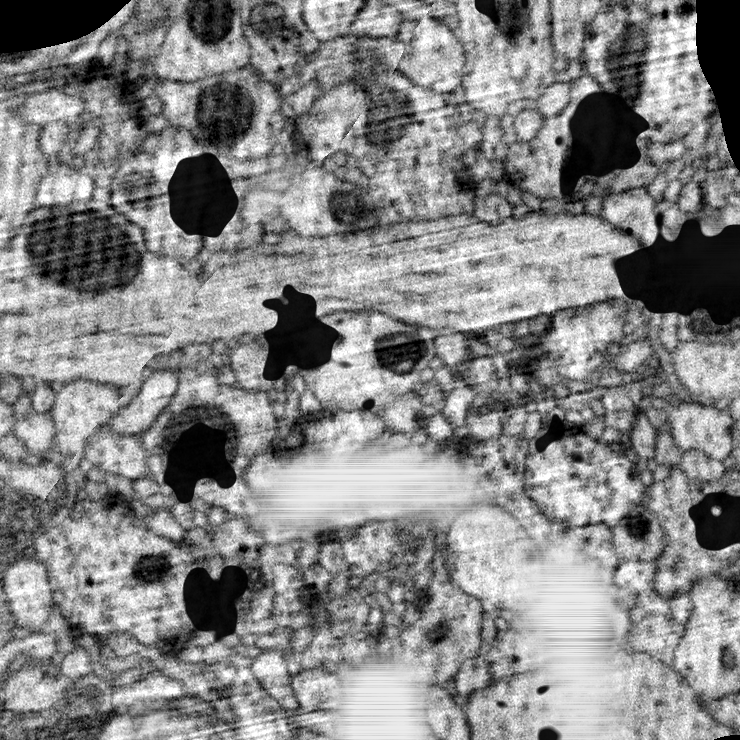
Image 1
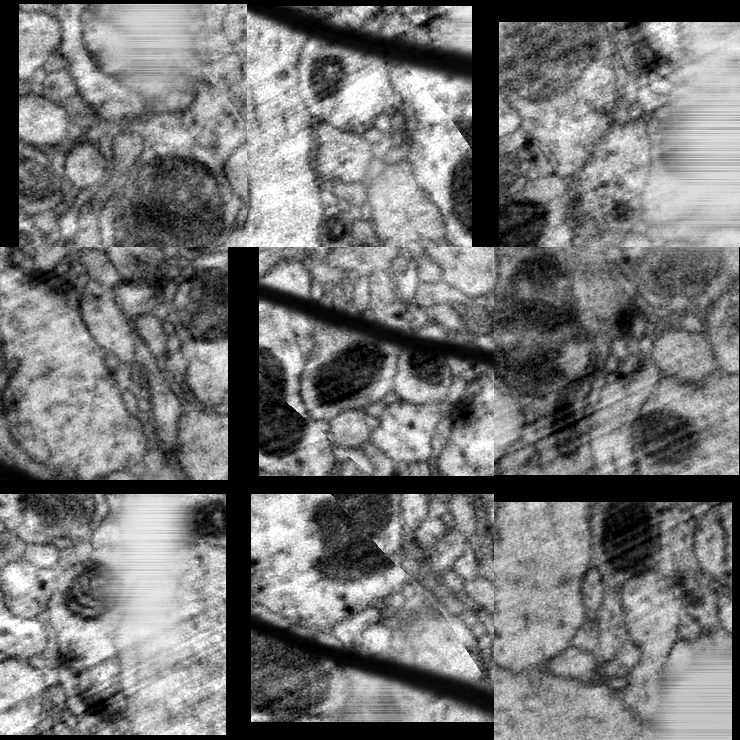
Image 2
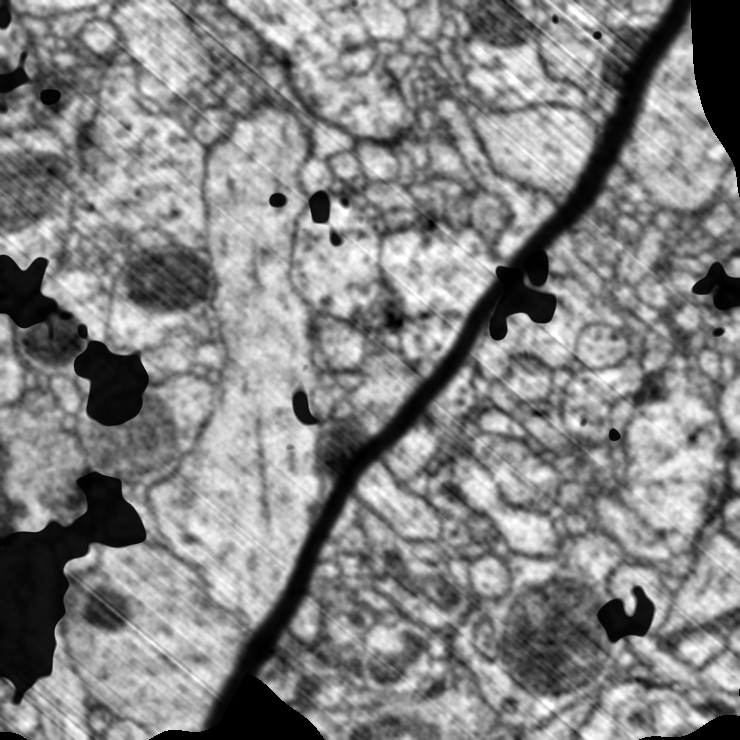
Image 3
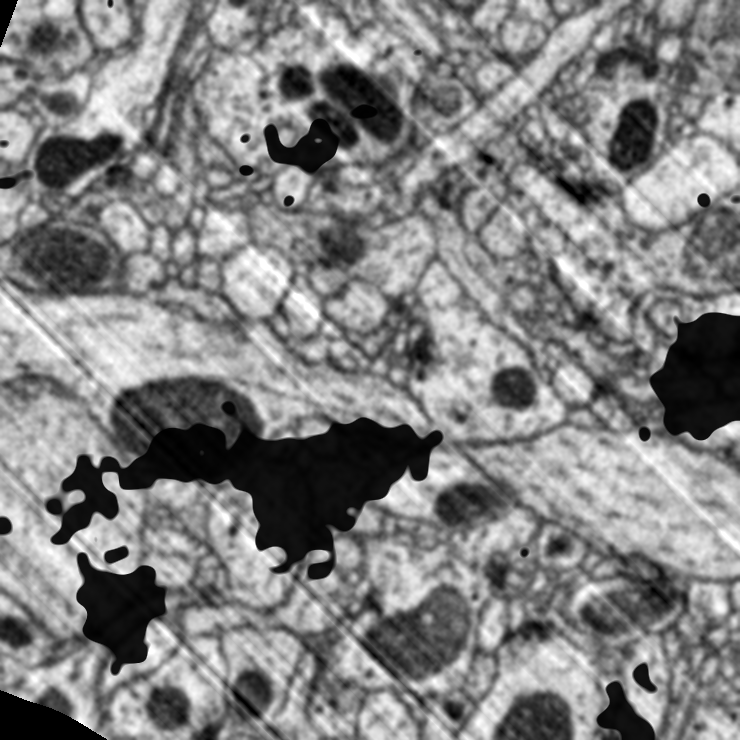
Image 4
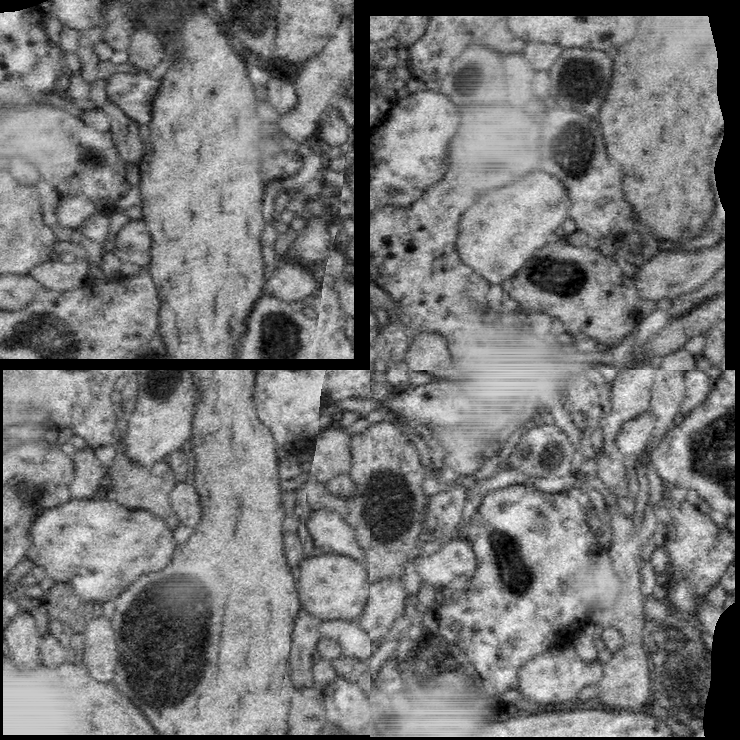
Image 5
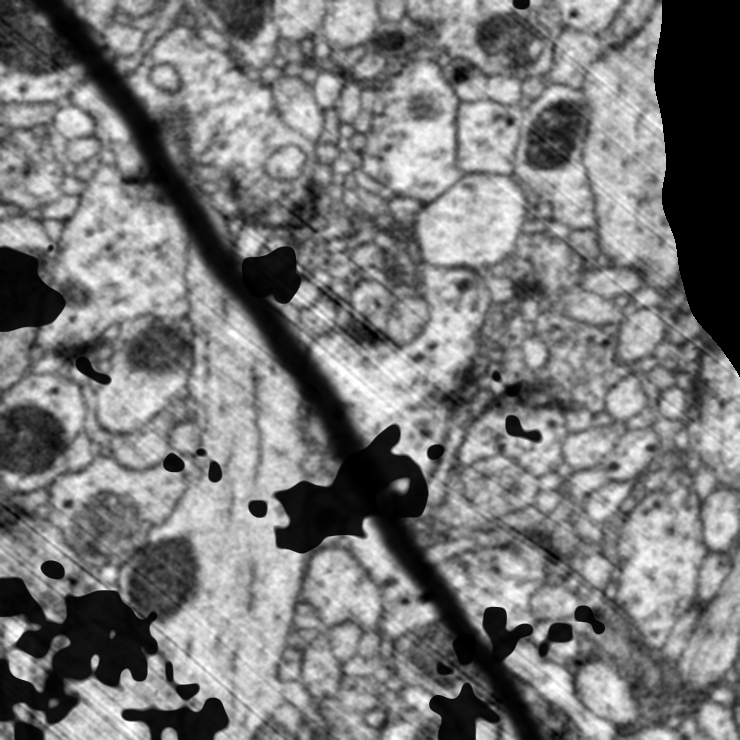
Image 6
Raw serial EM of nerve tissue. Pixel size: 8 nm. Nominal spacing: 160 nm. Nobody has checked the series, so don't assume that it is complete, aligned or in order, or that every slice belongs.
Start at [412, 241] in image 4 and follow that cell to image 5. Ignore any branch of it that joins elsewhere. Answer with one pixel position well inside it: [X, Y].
[386, 509]

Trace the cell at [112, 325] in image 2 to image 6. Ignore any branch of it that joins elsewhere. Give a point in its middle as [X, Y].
[299, 106]

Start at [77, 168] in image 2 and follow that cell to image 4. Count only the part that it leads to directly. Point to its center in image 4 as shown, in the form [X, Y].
[238, 12]

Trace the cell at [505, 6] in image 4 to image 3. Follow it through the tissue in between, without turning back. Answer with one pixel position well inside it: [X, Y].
[601, 347]

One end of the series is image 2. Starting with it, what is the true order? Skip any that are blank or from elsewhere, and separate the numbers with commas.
2, 3, 6, 1, 5, 4

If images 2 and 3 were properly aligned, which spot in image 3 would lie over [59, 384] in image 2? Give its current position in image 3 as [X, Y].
[341, 67]

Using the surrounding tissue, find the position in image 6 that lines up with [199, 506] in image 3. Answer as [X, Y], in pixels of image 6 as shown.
[180, 591]

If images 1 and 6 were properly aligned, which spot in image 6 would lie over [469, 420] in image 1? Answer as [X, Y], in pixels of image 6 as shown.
[332, 248]

